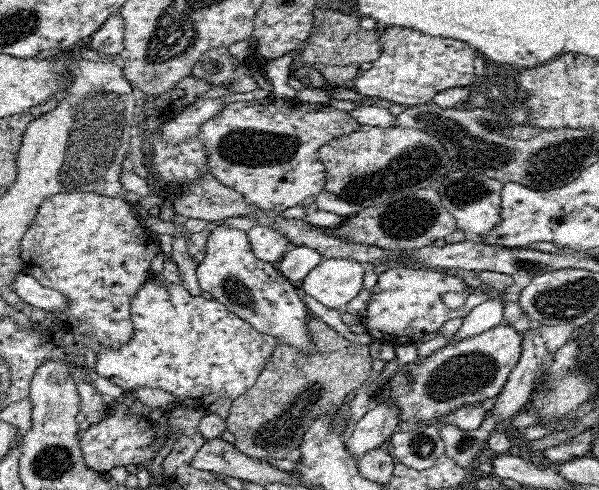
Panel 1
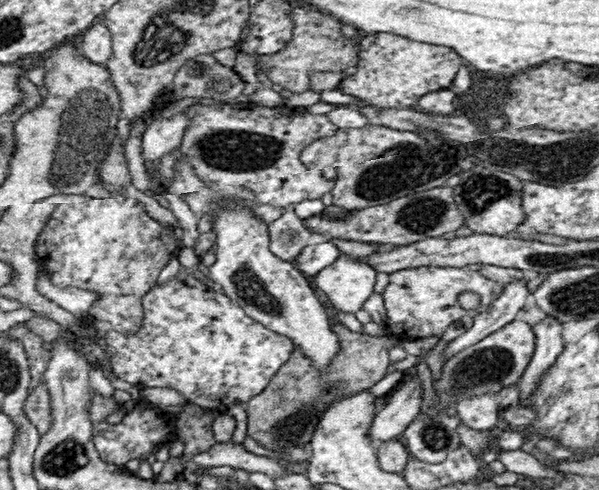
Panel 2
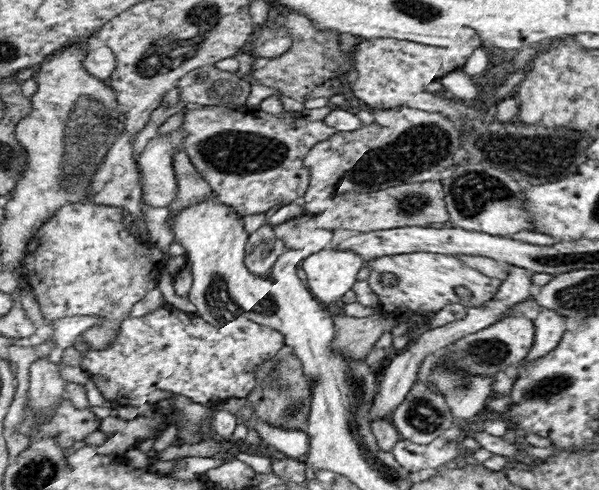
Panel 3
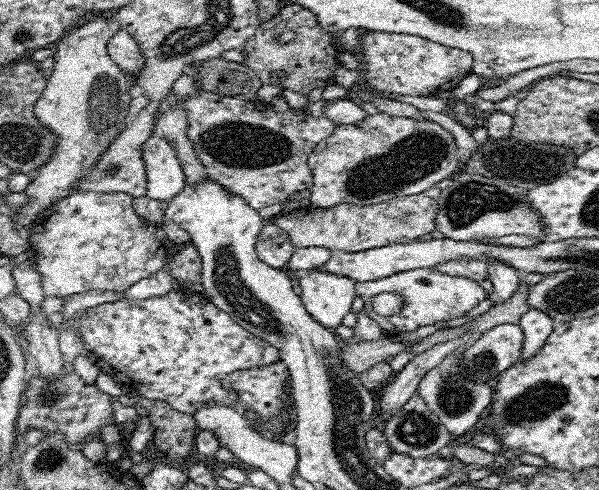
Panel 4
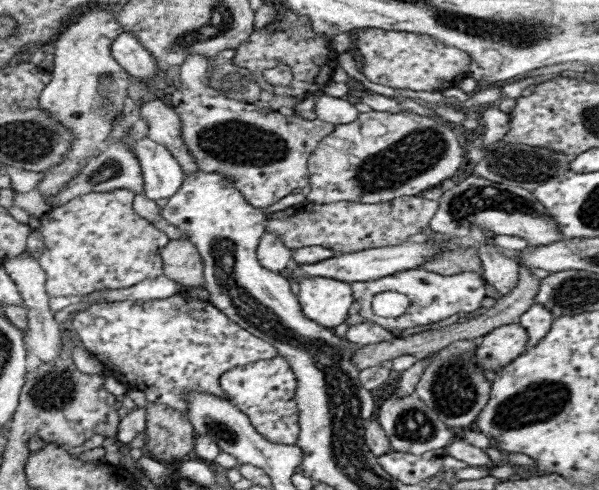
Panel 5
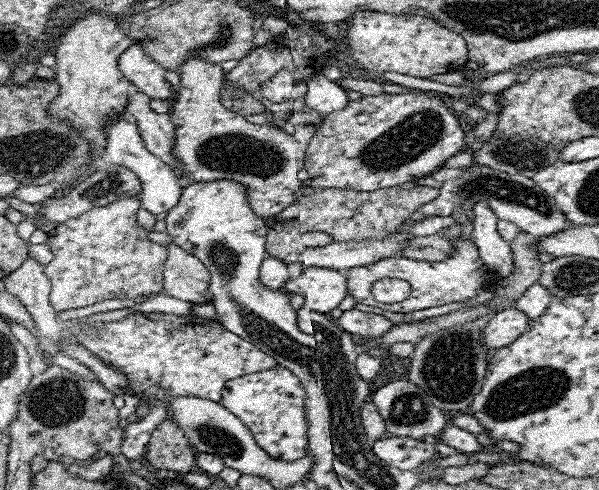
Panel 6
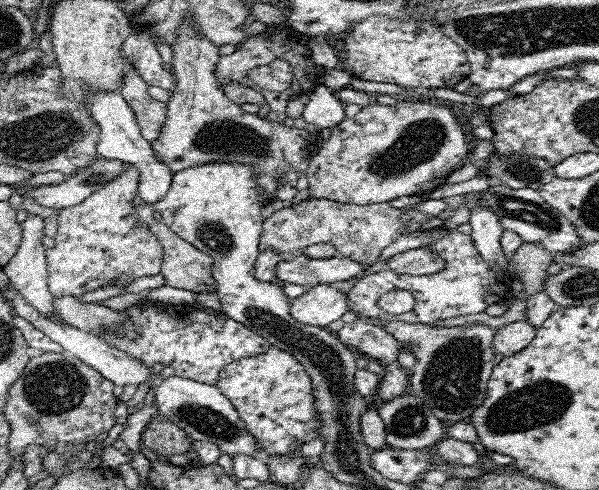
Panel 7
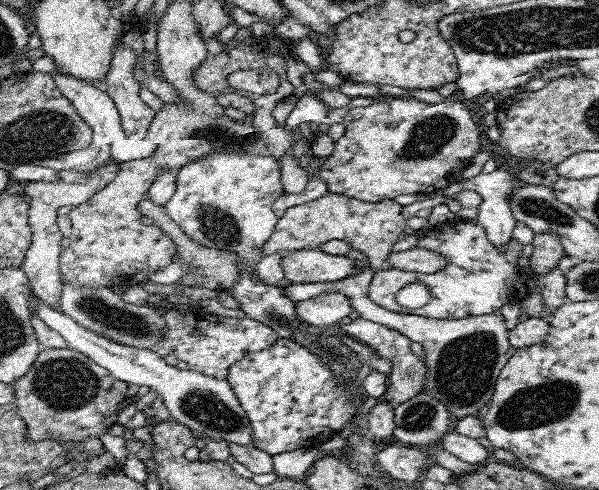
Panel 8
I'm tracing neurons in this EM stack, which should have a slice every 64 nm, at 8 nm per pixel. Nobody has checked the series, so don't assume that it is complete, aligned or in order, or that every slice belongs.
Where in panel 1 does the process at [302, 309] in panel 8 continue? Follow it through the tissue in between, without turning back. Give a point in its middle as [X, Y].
[336, 283]

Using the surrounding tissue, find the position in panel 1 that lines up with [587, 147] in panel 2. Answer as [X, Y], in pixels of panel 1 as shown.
[572, 150]

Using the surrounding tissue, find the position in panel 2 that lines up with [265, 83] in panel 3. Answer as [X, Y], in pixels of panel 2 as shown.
[259, 78]

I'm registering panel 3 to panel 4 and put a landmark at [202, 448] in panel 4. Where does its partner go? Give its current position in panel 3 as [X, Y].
[219, 435]

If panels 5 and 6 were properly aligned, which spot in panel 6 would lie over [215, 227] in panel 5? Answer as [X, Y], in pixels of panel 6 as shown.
[218, 240]

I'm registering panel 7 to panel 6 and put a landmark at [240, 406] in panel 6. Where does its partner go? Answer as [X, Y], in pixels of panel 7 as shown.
[237, 393]

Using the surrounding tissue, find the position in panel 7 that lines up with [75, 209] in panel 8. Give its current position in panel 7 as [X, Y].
[64, 212]

